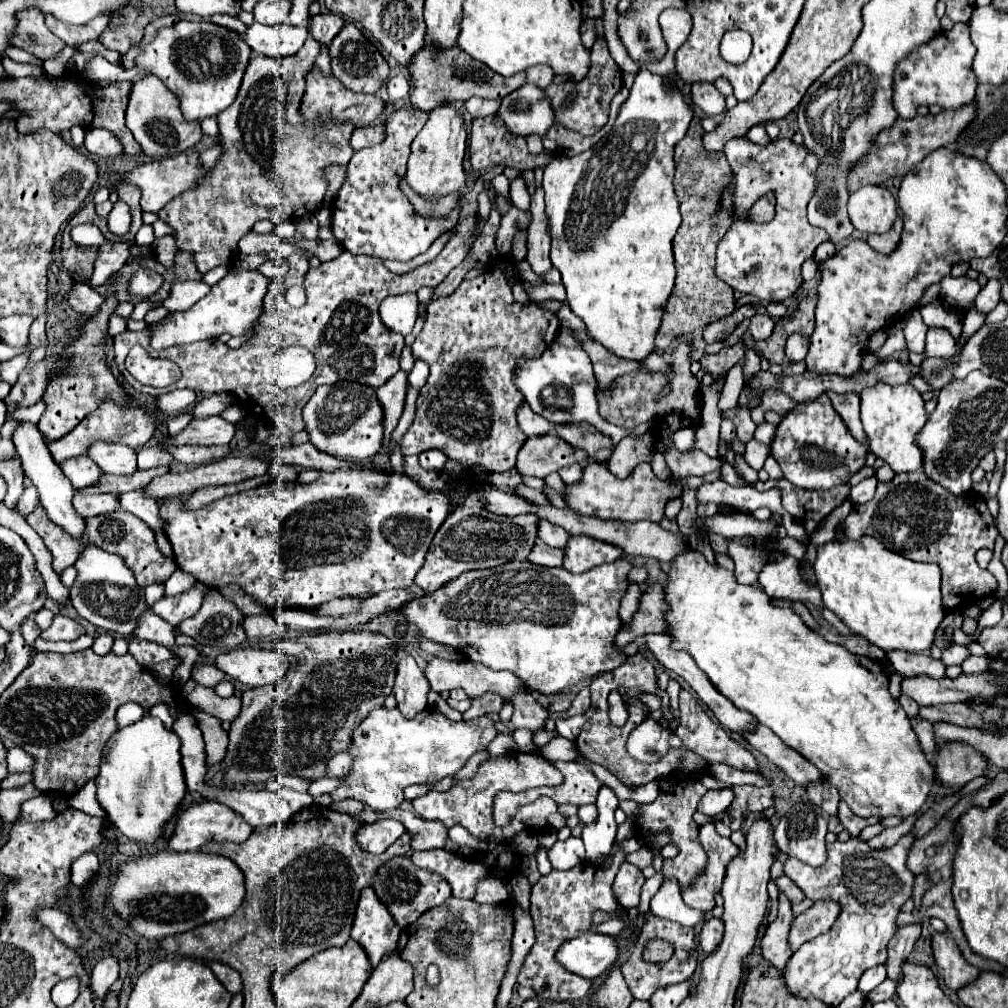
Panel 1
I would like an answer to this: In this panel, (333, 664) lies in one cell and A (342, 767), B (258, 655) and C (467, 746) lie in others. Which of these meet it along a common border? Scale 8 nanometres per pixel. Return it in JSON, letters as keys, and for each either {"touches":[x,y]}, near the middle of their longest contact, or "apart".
{"A":{"touches":[330,758]},"B":{"touches":[286,672]},"C":{"touches":[359,723]}}

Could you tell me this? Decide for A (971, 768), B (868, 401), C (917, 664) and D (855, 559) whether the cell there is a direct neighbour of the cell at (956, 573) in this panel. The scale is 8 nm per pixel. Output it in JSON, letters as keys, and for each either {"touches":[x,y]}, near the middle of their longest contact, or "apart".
{"A":"apart","B":{"touches":[908,471]},"C":"apart","D":{"touches":[907,558]}}

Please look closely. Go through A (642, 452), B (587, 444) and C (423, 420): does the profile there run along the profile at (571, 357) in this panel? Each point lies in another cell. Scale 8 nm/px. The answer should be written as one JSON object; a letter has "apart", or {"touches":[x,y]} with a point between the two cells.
{"A":{"touches":[621,440]},"B":{"touches":[592,425]},"C":{"touches":[514,370]}}

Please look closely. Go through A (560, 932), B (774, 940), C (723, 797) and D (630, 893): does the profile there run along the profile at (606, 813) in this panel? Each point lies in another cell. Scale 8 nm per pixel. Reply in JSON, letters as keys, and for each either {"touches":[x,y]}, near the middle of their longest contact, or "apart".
{"A":{"touches":[593,863]},"B":"apart","C":"apart","D":"apart"}

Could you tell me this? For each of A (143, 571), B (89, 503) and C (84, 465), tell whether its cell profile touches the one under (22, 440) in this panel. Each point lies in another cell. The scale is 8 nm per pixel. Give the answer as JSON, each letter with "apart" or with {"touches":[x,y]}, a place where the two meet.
{"A":{"touches":[86,527]},"B":{"touches":[75,508]},"C":{"touches":[66,477]}}

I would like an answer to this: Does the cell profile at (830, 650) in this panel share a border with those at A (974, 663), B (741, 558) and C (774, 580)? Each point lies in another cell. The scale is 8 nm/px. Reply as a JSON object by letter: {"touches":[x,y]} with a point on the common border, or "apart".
{"A":"apart","B":{"touches":[742,582]},"C":{"touches":[764,591]}}

